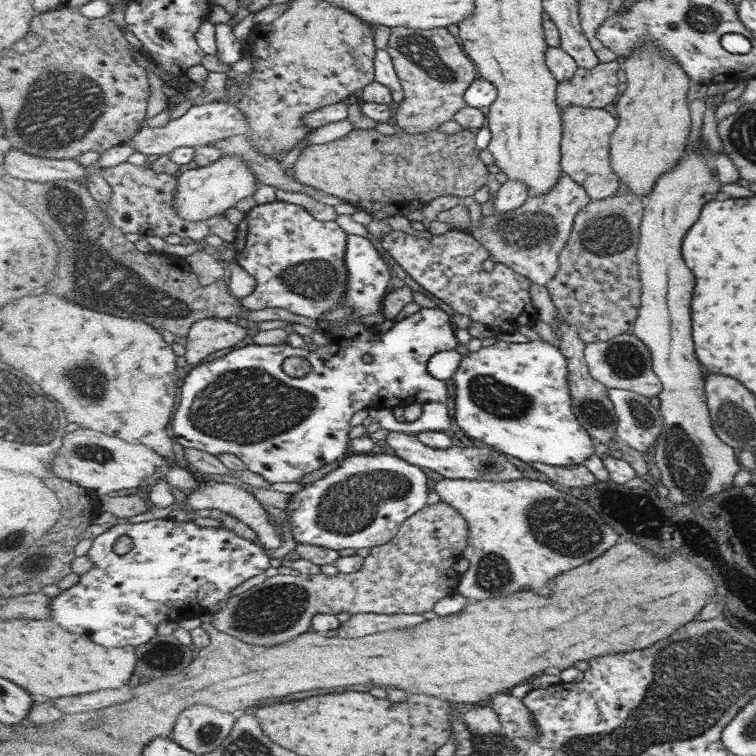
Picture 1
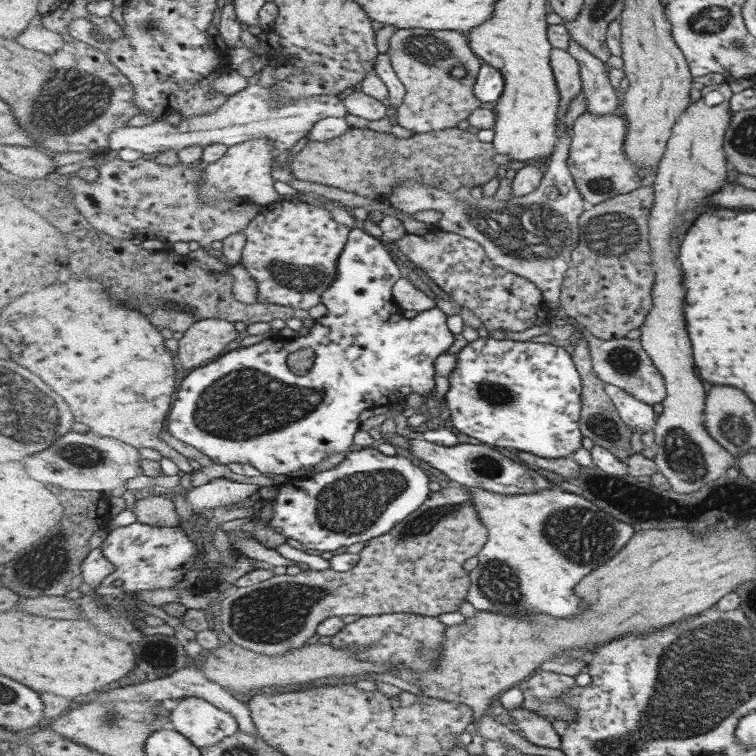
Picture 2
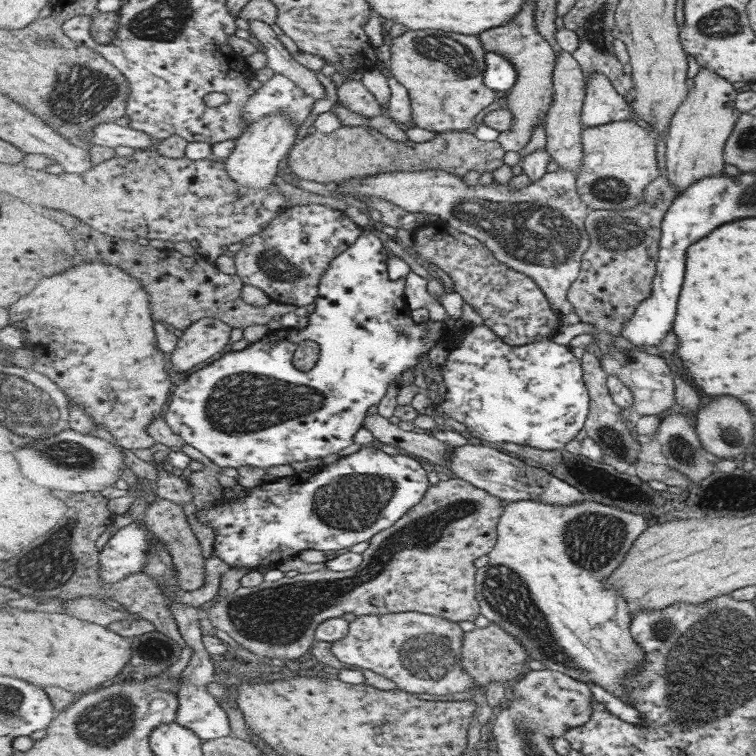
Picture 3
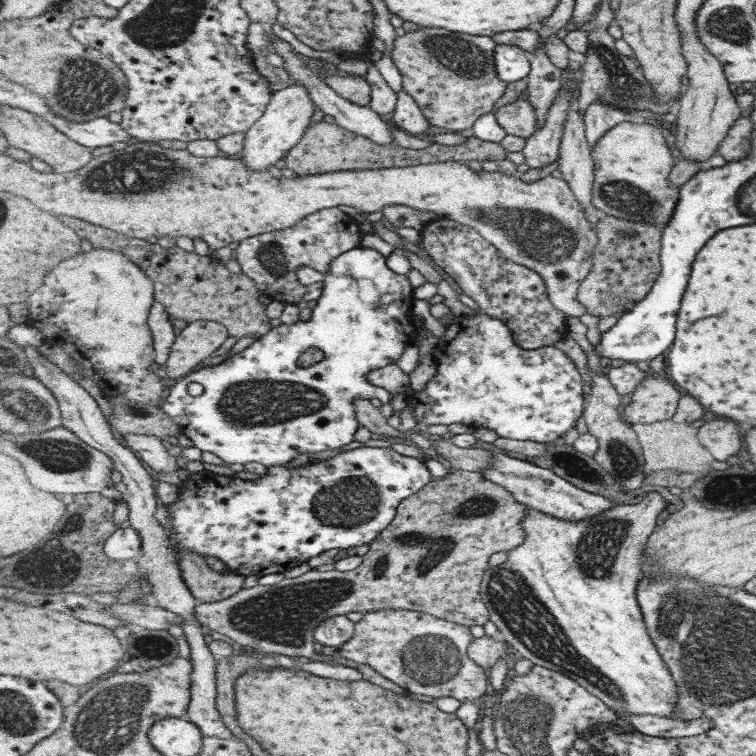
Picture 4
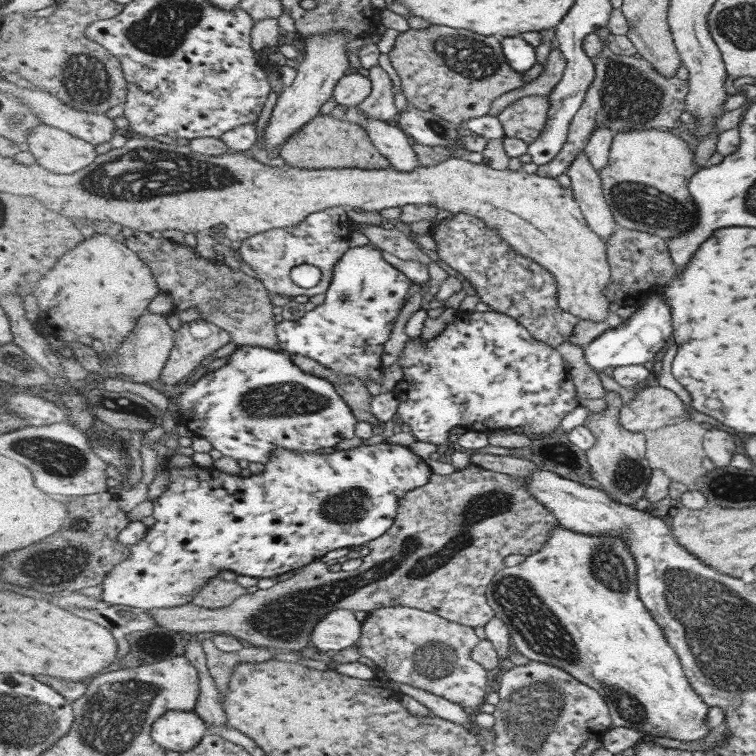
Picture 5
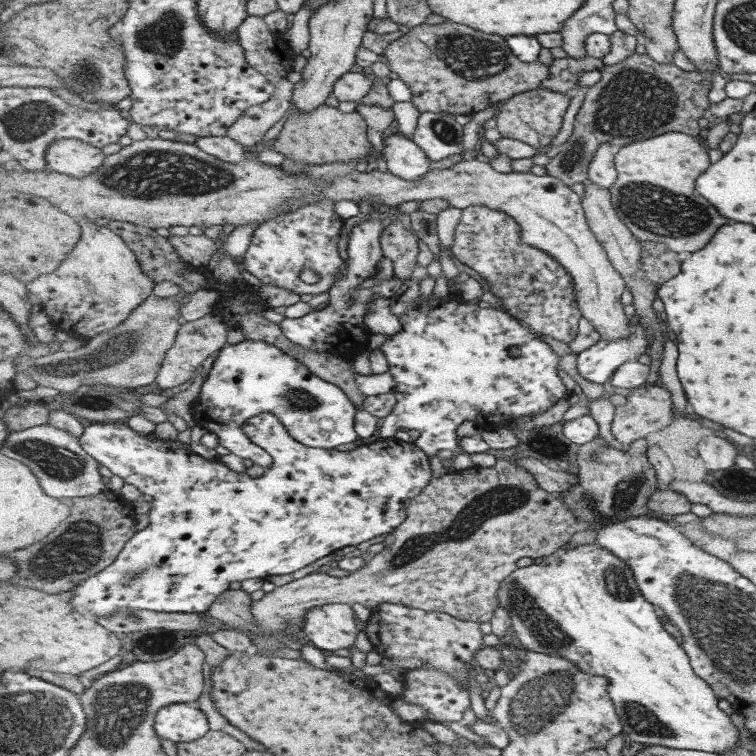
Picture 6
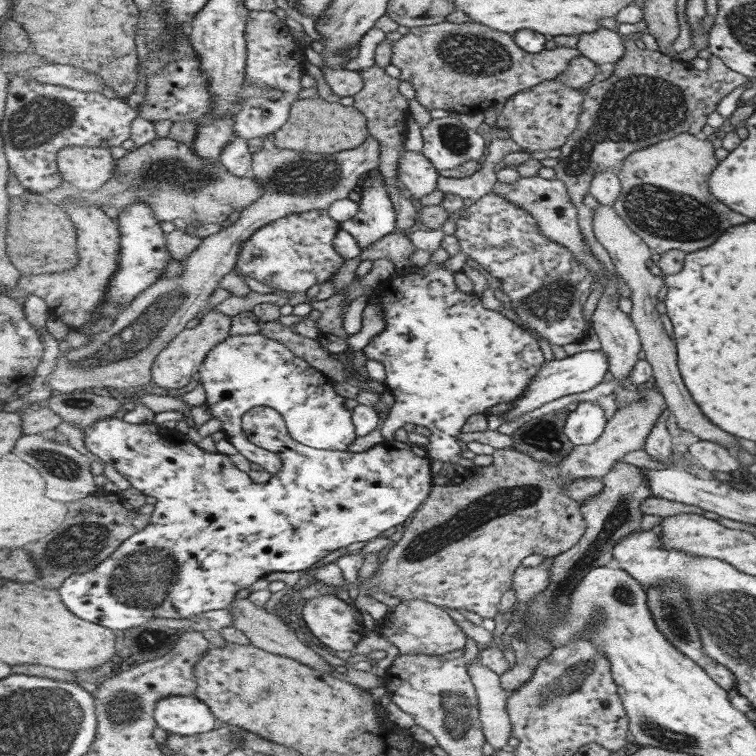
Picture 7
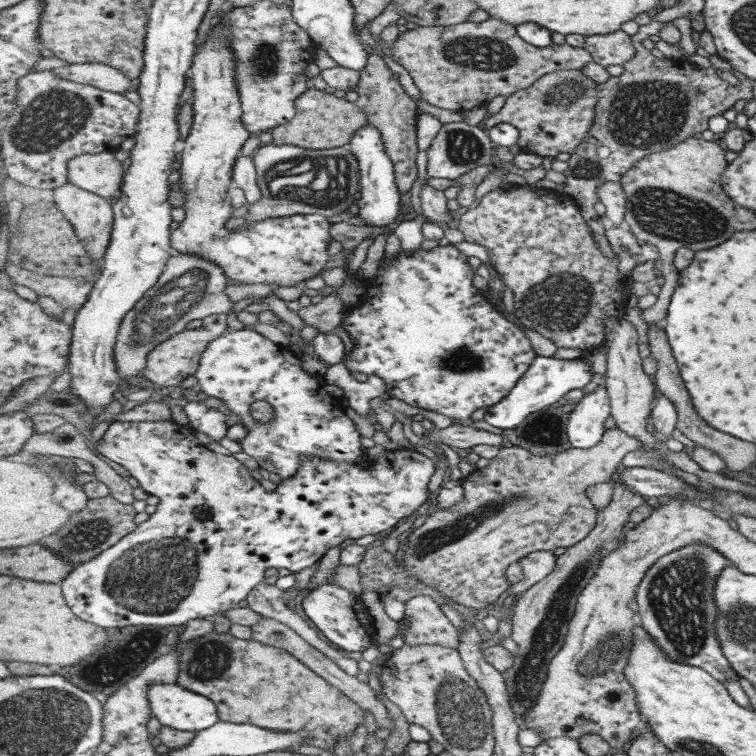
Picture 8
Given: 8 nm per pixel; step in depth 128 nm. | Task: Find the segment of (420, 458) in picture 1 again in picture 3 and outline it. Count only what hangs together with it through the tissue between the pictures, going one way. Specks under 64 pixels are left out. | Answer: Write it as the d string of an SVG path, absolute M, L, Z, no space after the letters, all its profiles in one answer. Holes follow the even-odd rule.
M468 444L461 448L455 448L453 456L446 464L455 476L486 490L504 502L532 500L556 505L574 505L587 500L578 488L567 484L565 480L553 476L542 468L528 466L516 456L499 452L489 446Z

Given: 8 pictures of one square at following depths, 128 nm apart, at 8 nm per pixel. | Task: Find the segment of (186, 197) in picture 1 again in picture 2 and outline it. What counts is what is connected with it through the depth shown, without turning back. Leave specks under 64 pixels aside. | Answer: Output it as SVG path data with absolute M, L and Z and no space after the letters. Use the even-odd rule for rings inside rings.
M256 138L241 144L229 147L229 150L217 162L206 167L203 184L199 188L200 198L203 201L224 201L227 199L251 200L255 204L269 206L279 201L279 192L275 190L273 179L274 142L266 138Z

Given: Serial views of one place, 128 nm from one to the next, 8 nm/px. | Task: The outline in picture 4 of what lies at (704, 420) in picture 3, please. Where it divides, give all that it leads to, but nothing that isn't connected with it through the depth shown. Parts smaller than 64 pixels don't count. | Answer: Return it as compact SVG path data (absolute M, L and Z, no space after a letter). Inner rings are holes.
M717 418L706 422L698 429L697 437L701 445L714 457L725 462L736 455L742 446L741 426L733 420Z

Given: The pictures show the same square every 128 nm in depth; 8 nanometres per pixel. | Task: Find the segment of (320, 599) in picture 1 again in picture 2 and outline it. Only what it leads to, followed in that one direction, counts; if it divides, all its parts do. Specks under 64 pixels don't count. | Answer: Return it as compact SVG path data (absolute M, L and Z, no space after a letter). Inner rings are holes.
M453 482L447 488L441 488L435 493L431 493L430 497L426 500L426 504L421 509L416 510L410 514L405 521L400 522L390 533L384 534L382 537L373 538L366 543L360 553L361 559L355 568L347 572L337 572L331 568L323 571L311 570L300 572L296 575L274 575L270 579L258 582L254 585L246 587L237 587L229 592L220 604L220 622L222 630L235 641L237 644L244 646L247 650L253 650L259 654L277 656L289 654L292 650L297 650L299 647L305 646L316 638L317 627L325 620L331 617L349 616L349 614L357 614L360 617L377 616L380 614L393 614L393 613L413 613L423 614L427 616L436 617L445 612L459 612L459 604L468 601L471 577L470 571L465 567L465 562L468 558L477 557L481 553L482 548L489 541L490 530L486 527L486 523L482 521L479 516L477 506L470 498L470 490L468 487Z

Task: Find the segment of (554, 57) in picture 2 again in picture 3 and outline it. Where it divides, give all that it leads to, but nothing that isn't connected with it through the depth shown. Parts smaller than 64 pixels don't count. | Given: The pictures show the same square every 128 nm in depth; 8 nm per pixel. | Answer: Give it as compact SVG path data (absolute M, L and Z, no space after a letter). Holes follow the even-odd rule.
M563 51L556 58L554 70L555 96L551 110L548 110L546 116L546 150L559 167L571 168L575 172L576 178L579 178L579 174L583 170L580 166L584 159L582 132L585 126L582 118L586 97L586 81L583 67L573 56L573 53Z

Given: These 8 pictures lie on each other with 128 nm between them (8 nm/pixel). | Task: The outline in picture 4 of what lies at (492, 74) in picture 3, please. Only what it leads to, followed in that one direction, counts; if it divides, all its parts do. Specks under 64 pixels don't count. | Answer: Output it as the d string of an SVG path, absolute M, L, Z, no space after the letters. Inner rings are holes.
M510 44L498 45L495 49L495 60L497 62L498 77L505 82L517 82L517 80L525 80L531 72L532 64L527 58L528 53L518 46L511 46Z

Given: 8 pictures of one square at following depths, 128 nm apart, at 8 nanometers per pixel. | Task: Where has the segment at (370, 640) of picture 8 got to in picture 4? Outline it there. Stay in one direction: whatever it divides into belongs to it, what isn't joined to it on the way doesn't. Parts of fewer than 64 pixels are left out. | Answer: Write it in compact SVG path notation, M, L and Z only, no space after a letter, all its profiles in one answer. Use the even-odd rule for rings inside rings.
M345 614L329 617L315 630L315 641L321 645L334 646L337 650L345 645L355 634L355 623L349 620Z

